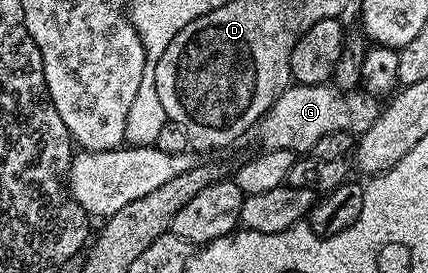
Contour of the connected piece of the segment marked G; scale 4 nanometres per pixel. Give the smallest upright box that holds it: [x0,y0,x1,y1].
[256,83,379,155]

